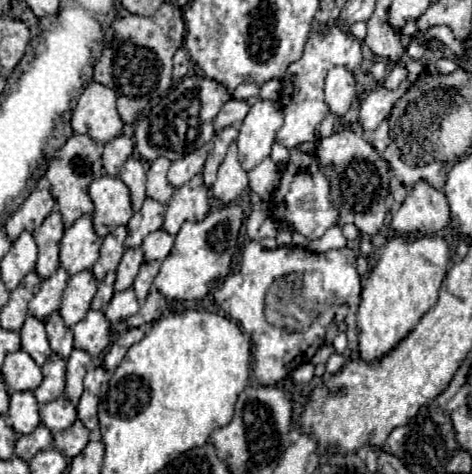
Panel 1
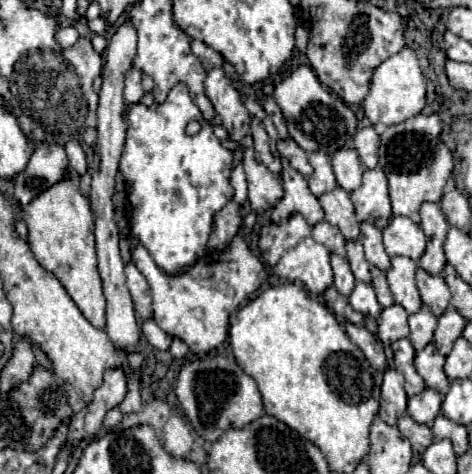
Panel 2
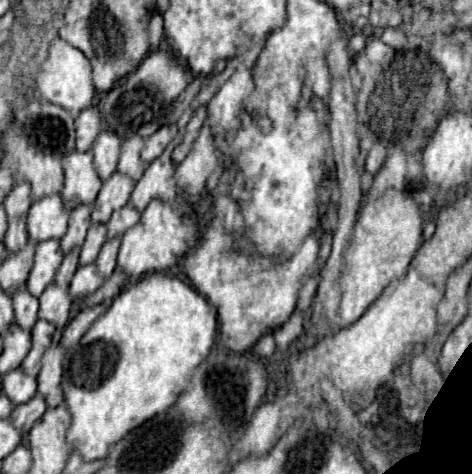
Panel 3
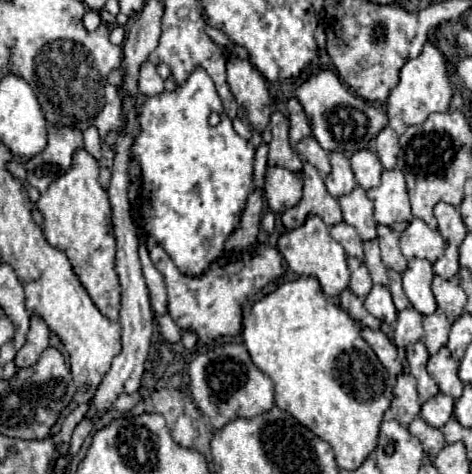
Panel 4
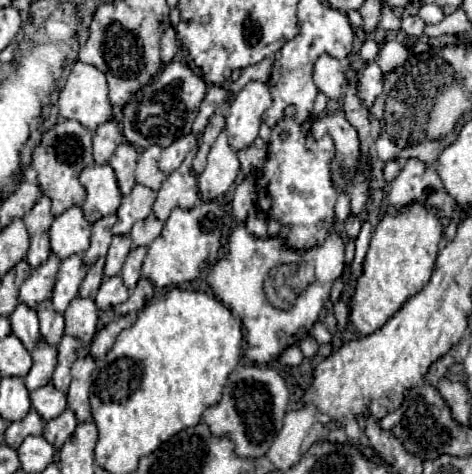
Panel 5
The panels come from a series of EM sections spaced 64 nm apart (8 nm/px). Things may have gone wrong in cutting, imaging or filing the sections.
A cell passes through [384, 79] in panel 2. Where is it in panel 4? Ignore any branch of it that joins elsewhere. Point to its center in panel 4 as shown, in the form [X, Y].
[423, 88]

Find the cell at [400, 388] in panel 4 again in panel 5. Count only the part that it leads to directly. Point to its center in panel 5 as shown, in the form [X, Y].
[78, 393]

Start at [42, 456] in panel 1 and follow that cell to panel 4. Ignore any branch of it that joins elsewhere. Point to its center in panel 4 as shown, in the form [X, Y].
[451, 463]

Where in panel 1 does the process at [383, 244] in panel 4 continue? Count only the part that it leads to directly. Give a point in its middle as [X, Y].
[112, 250]

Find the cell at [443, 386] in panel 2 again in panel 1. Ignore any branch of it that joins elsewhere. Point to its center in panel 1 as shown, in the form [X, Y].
[54, 370]

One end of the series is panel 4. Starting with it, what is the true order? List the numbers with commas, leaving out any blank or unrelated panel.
4, 2, 3, 5, 1

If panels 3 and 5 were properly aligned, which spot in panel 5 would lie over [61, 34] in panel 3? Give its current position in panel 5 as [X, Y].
[74, 50]

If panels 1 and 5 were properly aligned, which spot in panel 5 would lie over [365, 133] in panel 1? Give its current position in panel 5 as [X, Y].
[355, 117]

